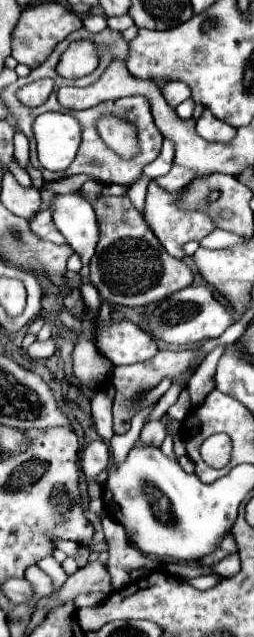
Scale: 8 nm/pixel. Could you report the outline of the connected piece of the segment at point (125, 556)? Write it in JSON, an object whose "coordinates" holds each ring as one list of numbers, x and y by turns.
{"coordinates":[[110,518,102,519,102,527,109,546,108,572,112,576,114,590,124,588,130,582,130,572,138,568,156,568,156,562,146,558,142,552,136,552,126,536,124,528]]}

